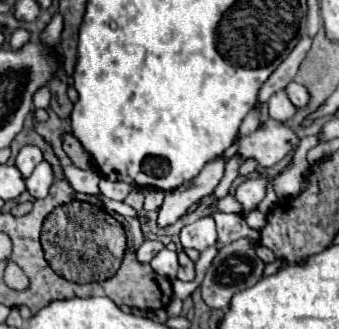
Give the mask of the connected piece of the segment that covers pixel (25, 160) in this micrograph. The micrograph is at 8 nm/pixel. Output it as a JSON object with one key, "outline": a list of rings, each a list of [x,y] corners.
{"outline":[[[26,145],[20,149],[18,157],[16,157],[16,167],[22,171],[24,177],[30,177],[30,173],[34,171],[34,167],[42,161],[42,151],[34,145]]]}

